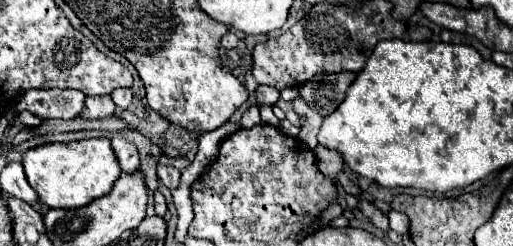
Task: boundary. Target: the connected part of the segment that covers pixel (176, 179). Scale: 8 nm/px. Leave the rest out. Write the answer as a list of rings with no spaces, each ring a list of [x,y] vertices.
[[[158,165],[157,174],[161,182],[170,190],[177,188],[180,182],[180,171],[174,167]]]

